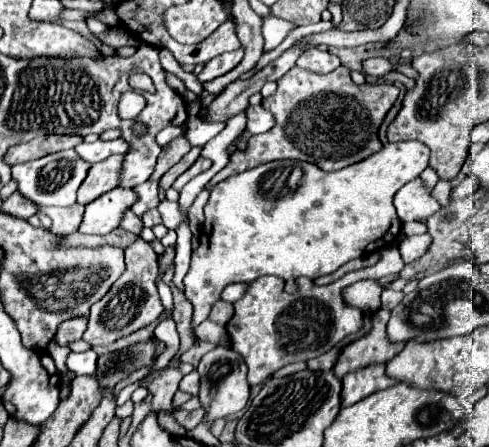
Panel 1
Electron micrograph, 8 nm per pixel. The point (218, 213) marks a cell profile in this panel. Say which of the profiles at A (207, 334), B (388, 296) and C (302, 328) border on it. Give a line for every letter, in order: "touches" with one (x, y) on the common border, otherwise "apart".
A: touches (199, 324)
B: apart
C: touches (268, 275)

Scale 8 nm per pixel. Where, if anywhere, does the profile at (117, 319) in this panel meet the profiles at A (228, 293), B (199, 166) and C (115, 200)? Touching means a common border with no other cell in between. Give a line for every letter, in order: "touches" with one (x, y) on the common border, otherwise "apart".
A: apart
B: apart
C: touches (124, 215)

